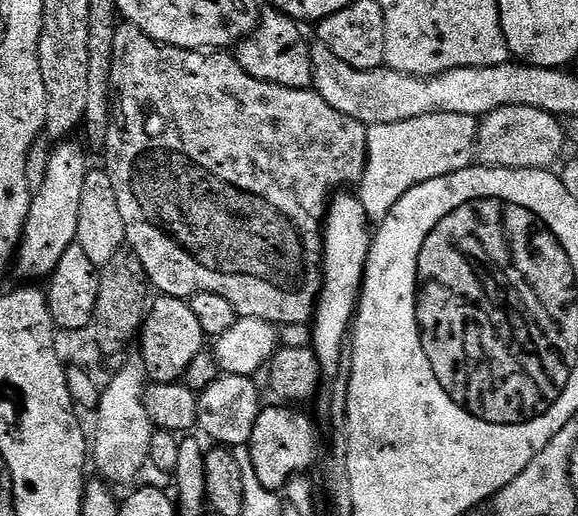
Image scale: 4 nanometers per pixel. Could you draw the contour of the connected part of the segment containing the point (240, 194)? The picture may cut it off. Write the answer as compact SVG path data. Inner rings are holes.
M124 21L118 22L115 29L109 84L115 98L112 100L110 132L107 133L103 154L103 170L110 175L111 184L115 187L120 216L126 225L125 242L128 250L139 257L148 282L156 290L158 287L161 295L186 301L192 300L200 291L219 293L219 297L231 301L235 313L242 319L262 319L274 325L308 324L317 310L317 300L321 298L325 258L323 228L327 208L334 195L348 188L345 187L348 183L360 184L361 178L365 176L369 127L355 121L355 117L339 113L339 109L331 109L331 105L327 105L327 101L323 101L316 90L287 89L259 81L247 74L232 54L168 47L166 43L156 43L134 23Z

